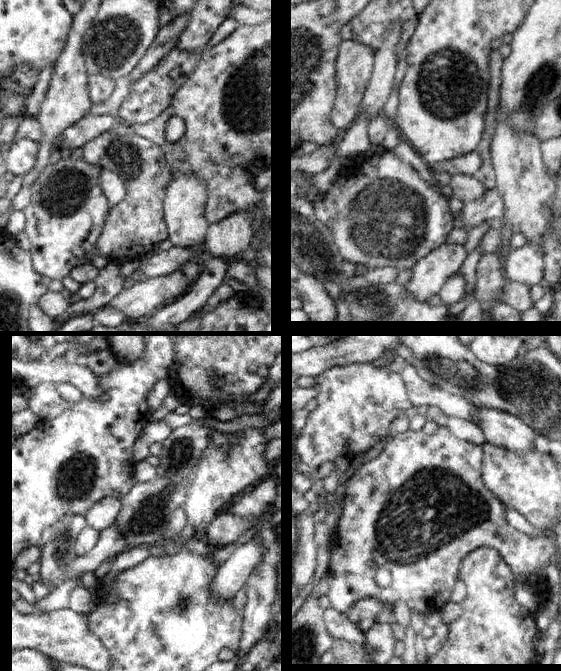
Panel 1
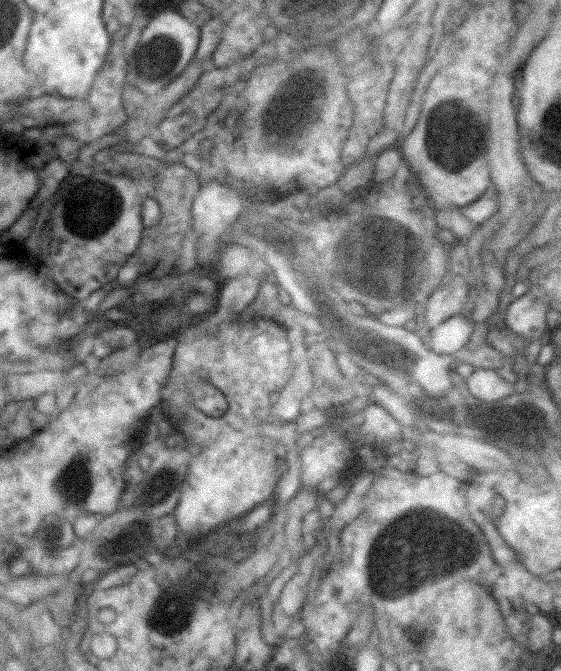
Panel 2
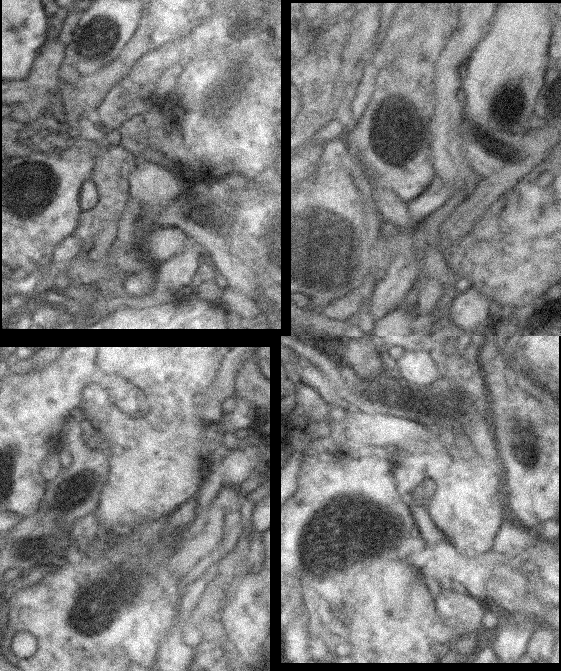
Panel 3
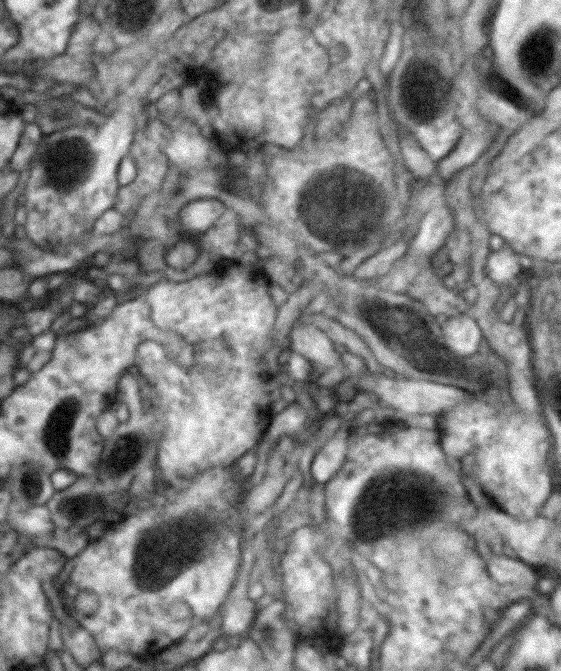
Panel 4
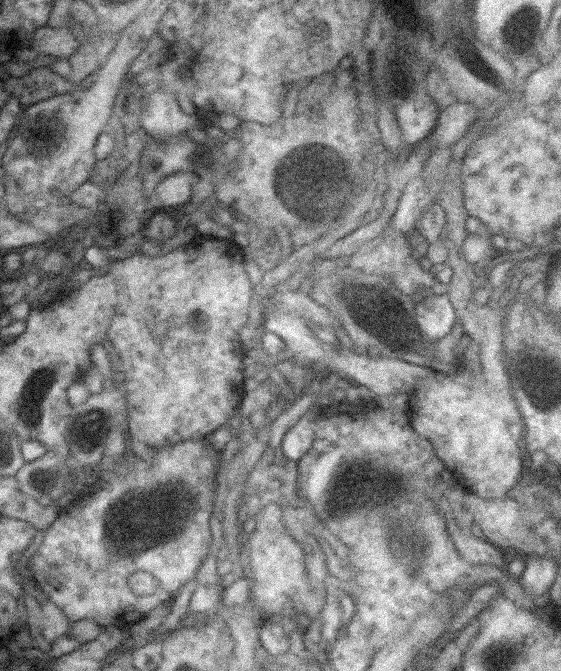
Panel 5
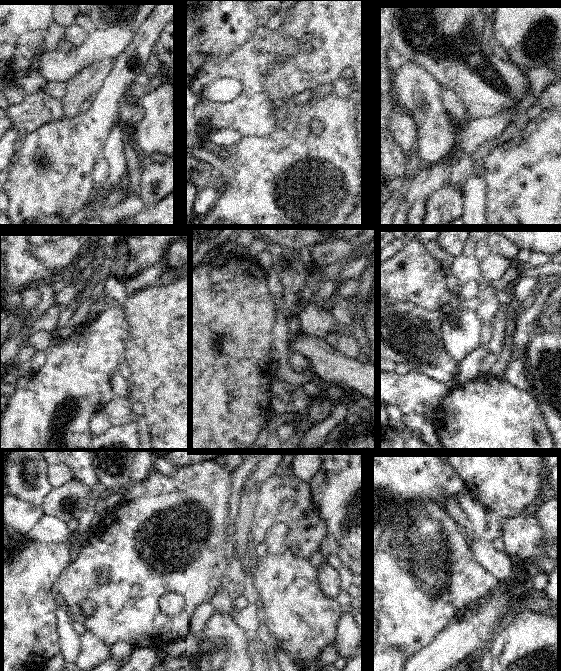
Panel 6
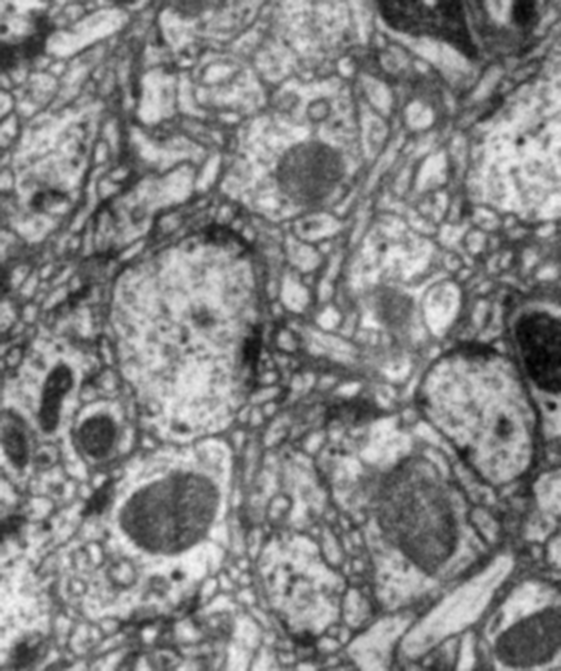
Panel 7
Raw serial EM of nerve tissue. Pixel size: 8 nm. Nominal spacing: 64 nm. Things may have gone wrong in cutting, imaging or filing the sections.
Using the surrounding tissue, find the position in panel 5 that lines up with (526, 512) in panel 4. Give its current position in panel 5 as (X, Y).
(496, 495)

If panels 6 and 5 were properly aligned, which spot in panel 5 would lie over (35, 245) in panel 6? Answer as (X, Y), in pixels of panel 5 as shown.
(17, 210)

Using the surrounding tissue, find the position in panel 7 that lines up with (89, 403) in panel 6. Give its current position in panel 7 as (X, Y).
(79, 377)

